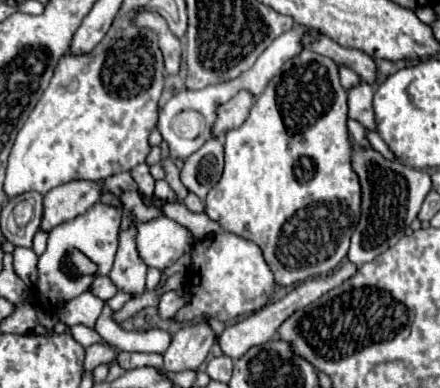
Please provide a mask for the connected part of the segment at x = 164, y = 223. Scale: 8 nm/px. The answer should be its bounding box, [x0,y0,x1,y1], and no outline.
[128,214,196,272]

